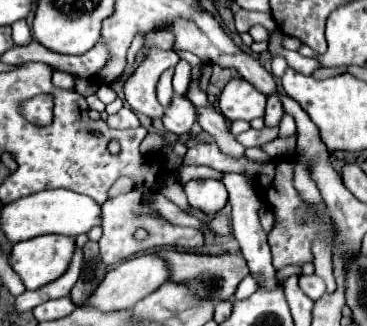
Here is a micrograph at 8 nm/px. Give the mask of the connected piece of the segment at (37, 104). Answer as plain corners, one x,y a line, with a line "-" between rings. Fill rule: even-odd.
38,95
22,105
22,113
36,125
48,125
52,121
52,97

